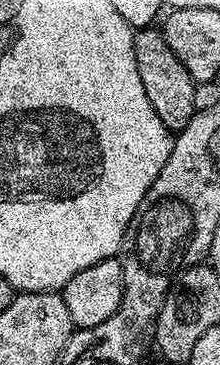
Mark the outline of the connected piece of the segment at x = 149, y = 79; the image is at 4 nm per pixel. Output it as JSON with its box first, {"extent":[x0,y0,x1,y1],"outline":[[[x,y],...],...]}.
{"extent":[133,27,197,130],"outline":[[[158,27],[141,28],[133,38],[133,55],[137,58],[137,74],[141,74],[141,83],[145,85],[145,94],[149,94],[149,102],[153,102],[153,110],[172,130],[184,128],[197,111],[195,104],[195,79],[181,66],[181,58],[173,54],[169,42],[163,37]]]}

